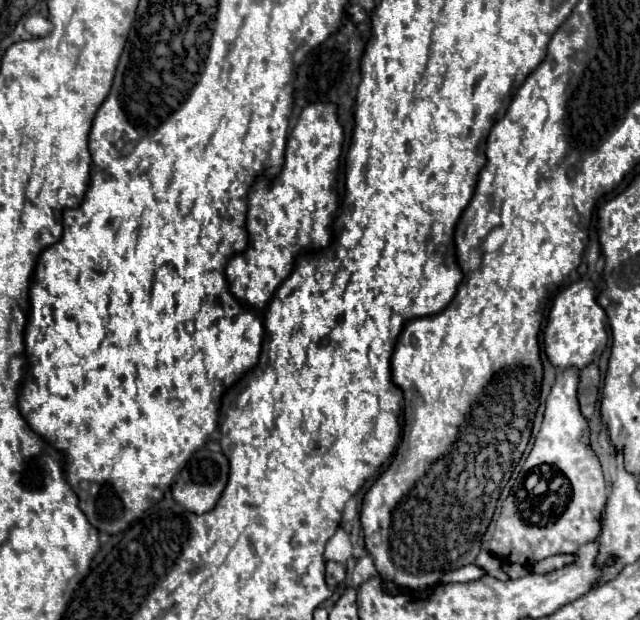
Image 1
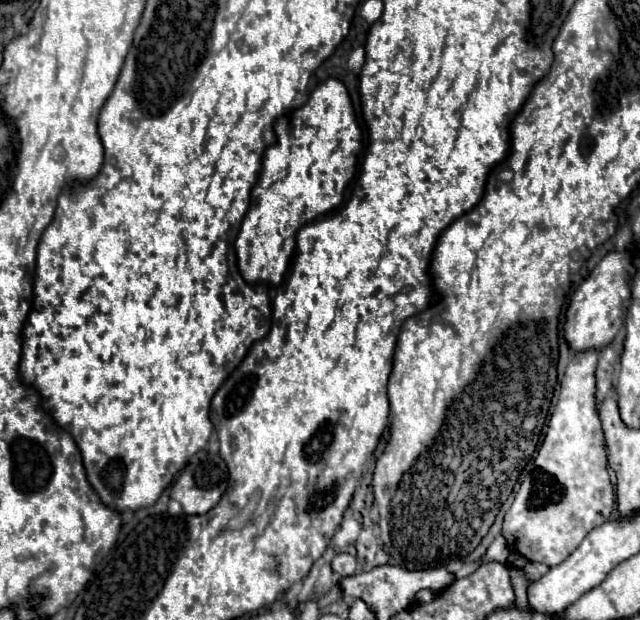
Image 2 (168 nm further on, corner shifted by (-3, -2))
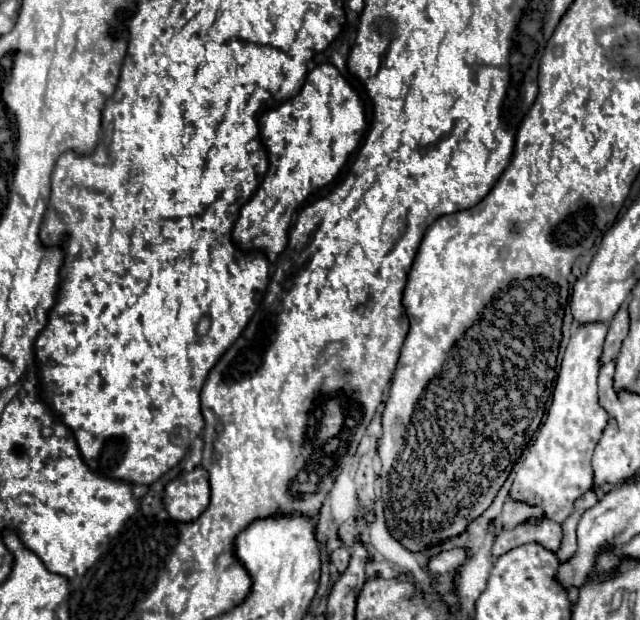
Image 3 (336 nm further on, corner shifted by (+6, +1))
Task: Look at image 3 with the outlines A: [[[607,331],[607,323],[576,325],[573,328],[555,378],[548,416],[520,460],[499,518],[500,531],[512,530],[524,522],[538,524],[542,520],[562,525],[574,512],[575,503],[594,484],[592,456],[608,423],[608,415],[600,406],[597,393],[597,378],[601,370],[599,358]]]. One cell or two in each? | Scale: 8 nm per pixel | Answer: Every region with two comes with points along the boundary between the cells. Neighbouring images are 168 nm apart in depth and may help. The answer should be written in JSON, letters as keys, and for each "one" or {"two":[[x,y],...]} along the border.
{"A":{"two":[[508,499],[521,501],[538,507],[541,510],[538,516],[531,516],[527,521]]}}

